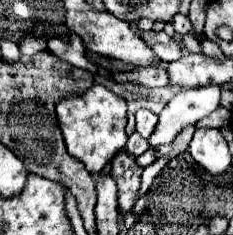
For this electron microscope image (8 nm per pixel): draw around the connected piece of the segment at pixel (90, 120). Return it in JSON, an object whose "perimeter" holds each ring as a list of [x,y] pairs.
{"perimeter":[[[93,84],[83,94],[69,94],[57,102],[59,128],[63,130],[65,146],[71,156],[79,158],[89,172],[99,172],[125,146],[127,134],[127,100],[105,88]]]}

